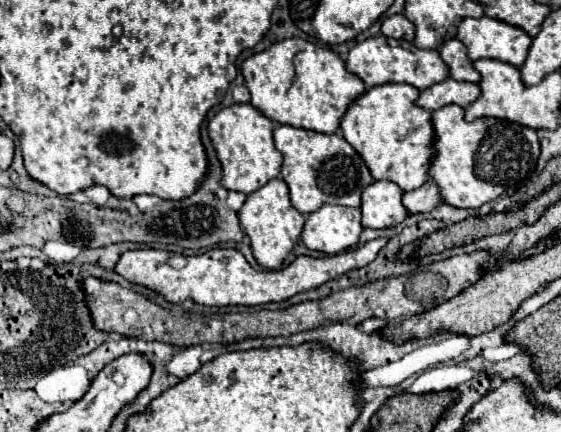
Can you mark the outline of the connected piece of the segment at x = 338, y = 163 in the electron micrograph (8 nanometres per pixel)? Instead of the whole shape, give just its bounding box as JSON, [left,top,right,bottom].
[274,126,374,214]

